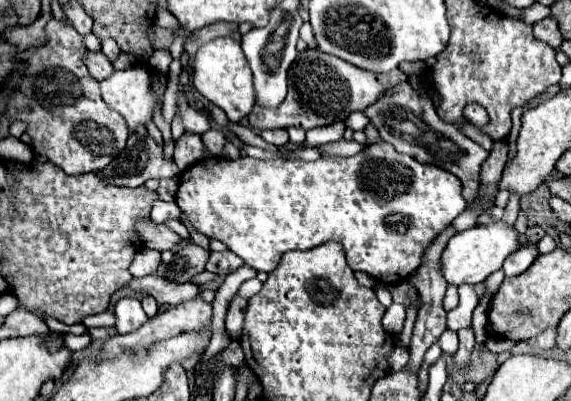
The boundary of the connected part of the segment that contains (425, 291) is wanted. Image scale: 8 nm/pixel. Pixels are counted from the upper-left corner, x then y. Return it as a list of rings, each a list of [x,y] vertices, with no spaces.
[[[449,226],[447,230],[443,230],[439,234],[439,238],[435,238],[435,242],[431,242],[431,246],[427,246],[425,254],[423,254],[423,262],[419,266],[419,270],[415,270],[411,276],[409,276],[409,282],[417,288],[419,292],[419,298],[421,298],[421,308],[419,308],[419,314],[417,314],[417,322],[415,322],[415,328],[413,328],[413,338],[411,338],[411,346],[409,346],[409,352],[411,352],[411,358],[405,366],[405,370],[411,370],[411,372],[417,372],[419,366],[421,366],[421,360],[427,352],[427,348],[431,344],[435,344],[439,340],[439,336],[443,334],[443,330],[447,328],[445,326],[445,310],[443,310],[443,296],[445,296],[445,290],[447,290],[447,282],[445,278],[441,276],[441,270],[439,270],[439,262],[441,262],[441,252],[445,250],[445,244],[447,240],[457,234],[457,230],[453,226]]]

